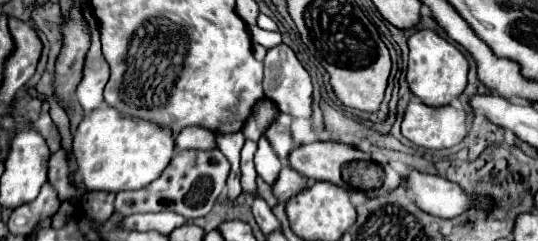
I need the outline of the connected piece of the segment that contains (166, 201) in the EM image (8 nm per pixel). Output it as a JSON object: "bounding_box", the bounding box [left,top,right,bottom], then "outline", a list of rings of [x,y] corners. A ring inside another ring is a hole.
{"bounding_box":[114,150,230,220],"outline":[[[220,150],[176,152],[172,156],[172,162],[166,166],[166,170],[160,174],[160,178],[156,178],[152,184],[148,184],[142,190],[116,194],[114,212],[122,214],[122,216],[130,216],[136,212],[176,212],[176,214],[184,216],[186,220],[206,216],[212,210],[220,192],[224,190],[228,172],[230,172],[230,162],[224,158],[224,154]]]}

